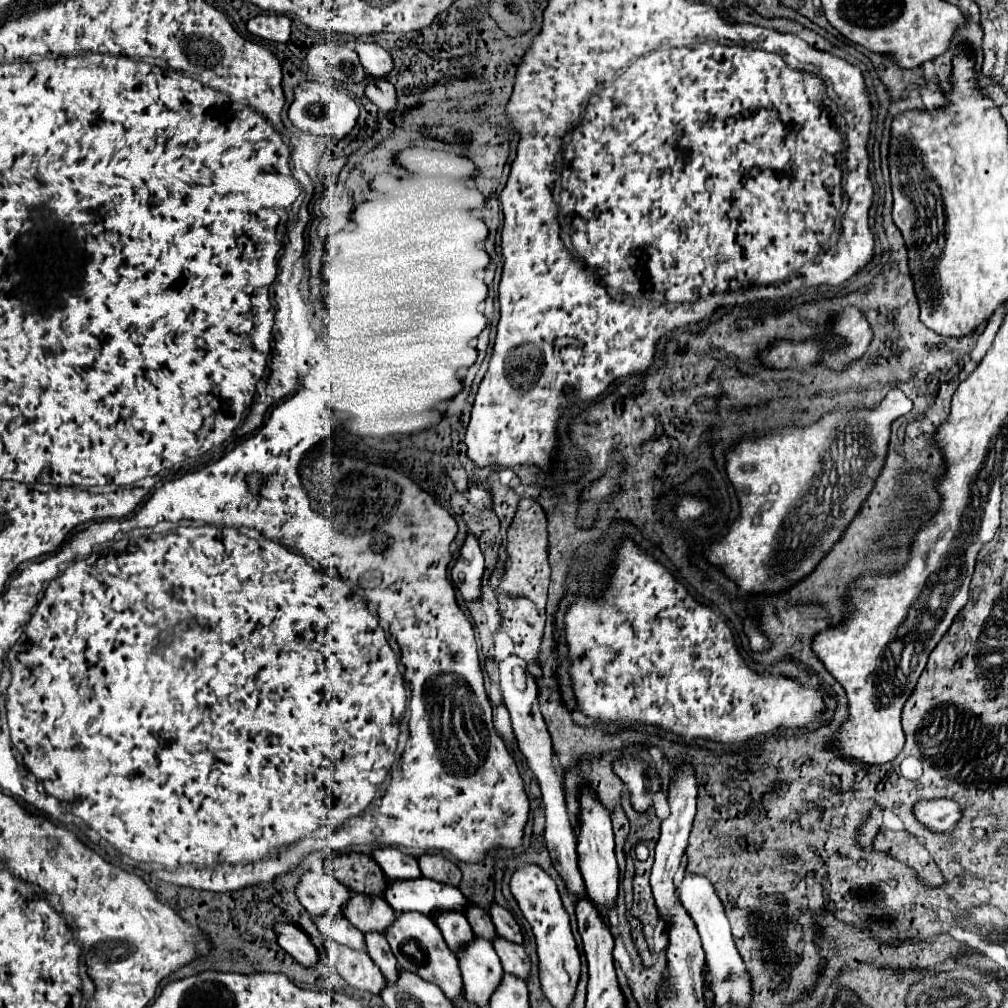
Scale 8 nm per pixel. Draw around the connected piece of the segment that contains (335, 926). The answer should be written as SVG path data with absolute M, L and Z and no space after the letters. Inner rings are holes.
M325 913L325 917L313 917L313 921L323 935L335 939L337 943L347 945L351 949L365 949L363 933L357 927L349 925L349 921L345 917L329 917Z

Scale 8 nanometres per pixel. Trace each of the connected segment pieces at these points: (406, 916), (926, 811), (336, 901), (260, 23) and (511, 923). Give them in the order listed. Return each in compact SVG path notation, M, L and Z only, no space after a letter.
M397 913L393 927L389 927L385 931L385 937L393 949L397 963L403 969L409 969L411 973L419 975L421 979L439 985L441 991L449 999L455 999L463 991L457 957L445 945L445 939L441 937L441 933L437 933L437 925L433 925L433 921L429 917L421 917L421 913Z
M919 799L913 805L915 819L935 833L951 833L961 819L961 805L951 799Z
M305 871L299 879L295 895L309 915L323 915L325 911L343 915L341 909L351 897L351 891L345 889L345 885L341 885L341 881L333 875Z
M259 15L247 21L247 29L261 39L287 43L291 35L291 19L287 15Z
M491 903L489 915L491 915L493 925L495 925L495 929L497 929L497 933L501 937L505 937L509 941L515 941L515 943L521 943L523 941L521 931L519 931L519 925L515 923L515 919L511 917L511 913L505 907L501 907L497 903Z

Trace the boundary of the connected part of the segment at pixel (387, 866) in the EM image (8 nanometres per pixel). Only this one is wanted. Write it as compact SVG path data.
M375 847L371 855L391 881L421 877L417 859L395 847Z

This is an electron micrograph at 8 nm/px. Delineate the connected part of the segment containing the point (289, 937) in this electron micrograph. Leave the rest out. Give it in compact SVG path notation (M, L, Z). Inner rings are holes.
M277 925L277 939L279 939L279 945L289 955L293 955L293 959L297 963L301 963L305 967L317 963L317 959L319 959L317 949L309 941L309 937L295 925Z

